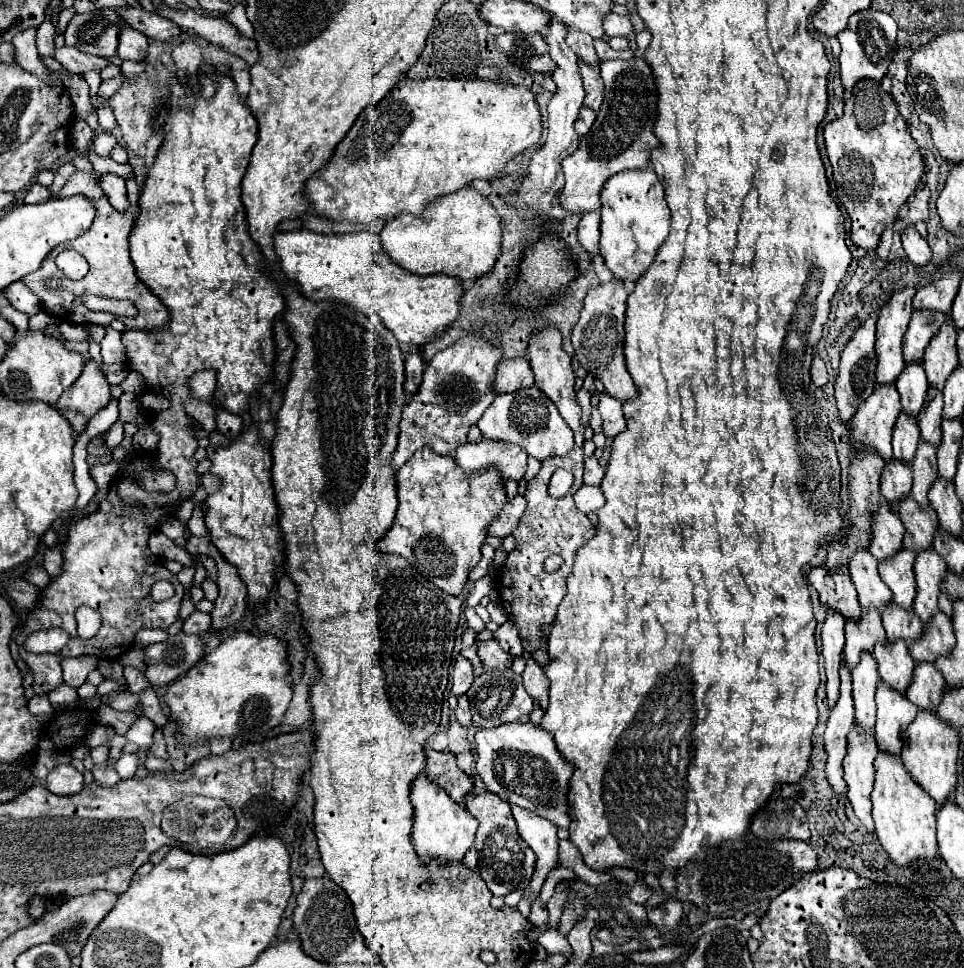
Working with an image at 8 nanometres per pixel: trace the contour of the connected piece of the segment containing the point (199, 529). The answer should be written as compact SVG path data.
M193 510L193 516L189 520L189 528L191 528L191 534L195 534L195 536L209 536L209 530L203 524L203 516L199 510Z

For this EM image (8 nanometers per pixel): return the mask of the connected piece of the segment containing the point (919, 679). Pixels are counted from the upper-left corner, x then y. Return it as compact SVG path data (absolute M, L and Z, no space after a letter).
M923 664L921 668L915 668L913 684L909 686L909 692L905 692L905 696L909 696L909 700L919 710L935 712L943 698L943 686L945 682L941 680L941 676L937 676L933 664Z

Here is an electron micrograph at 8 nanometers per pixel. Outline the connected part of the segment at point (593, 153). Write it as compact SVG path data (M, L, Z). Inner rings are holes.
M607 60L601 62L599 68L605 82L605 98L597 112L597 120L589 132L589 138L581 138L577 152L561 162L565 186L559 202L571 212L599 210L599 196L605 182L623 170L645 170L651 160L651 150L659 148L659 140L653 132L657 122L657 86L647 60Z

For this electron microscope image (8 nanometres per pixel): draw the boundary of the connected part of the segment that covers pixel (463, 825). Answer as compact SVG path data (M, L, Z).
M423 772L413 782L411 804L415 810L411 840L413 840L413 848L415 848L417 856L425 864L429 864L431 860L437 860L437 862L459 862L459 860L463 860L463 856L475 844L475 832L479 826L477 820L473 816L469 816L469 812L463 806L453 802L445 790L437 788L435 784L429 784L429 780L425 778Z

